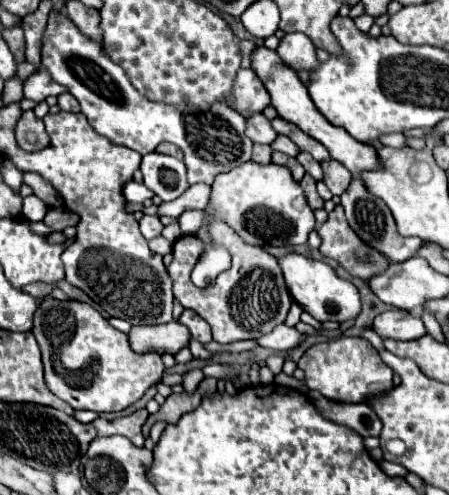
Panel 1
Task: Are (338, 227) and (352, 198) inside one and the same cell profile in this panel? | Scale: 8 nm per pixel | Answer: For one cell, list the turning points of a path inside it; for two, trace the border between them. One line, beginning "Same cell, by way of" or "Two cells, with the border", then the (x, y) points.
Two cells, with the border (341, 205), (345, 210), (345, 217), (353, 233), (356, 233), (364, 244), (383, 254), (384, 258), (388, 259), (389, 265)

